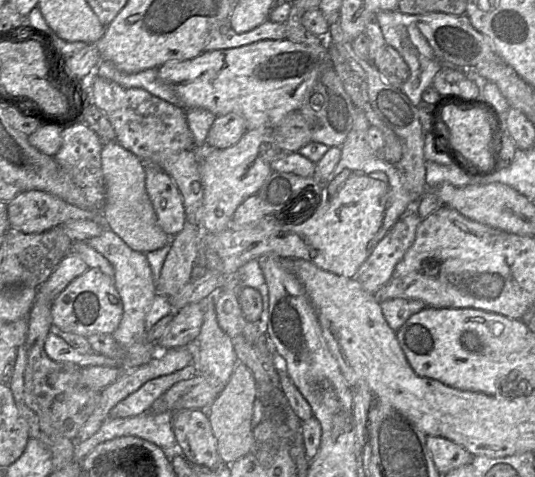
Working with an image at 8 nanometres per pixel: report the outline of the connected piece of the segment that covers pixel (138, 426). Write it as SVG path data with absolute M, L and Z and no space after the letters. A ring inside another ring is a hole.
M145 411L132 417L106 418L94 435L75 444L75 460L82 461L97 445L122 436L140 437L167 452L176 452L177 440L172 427L172 412Z

